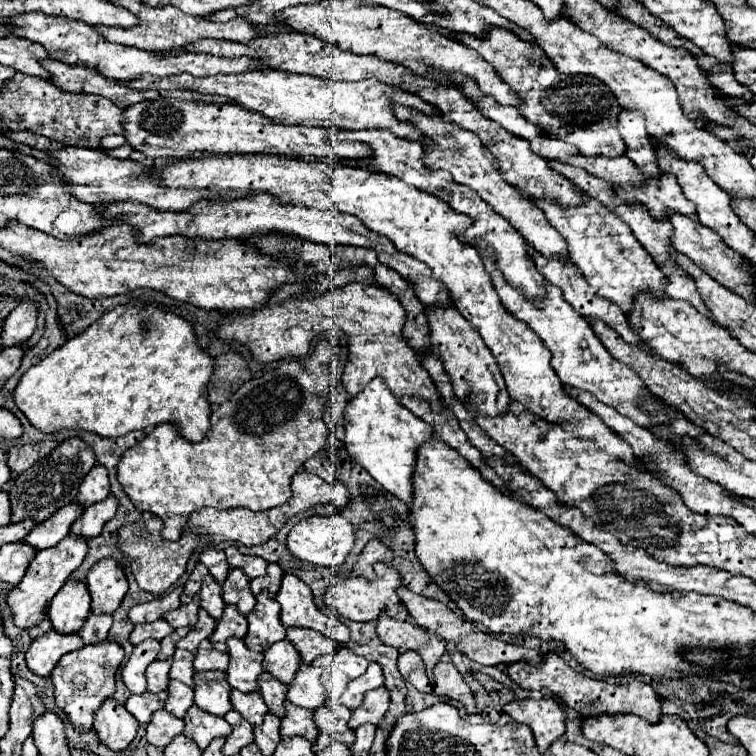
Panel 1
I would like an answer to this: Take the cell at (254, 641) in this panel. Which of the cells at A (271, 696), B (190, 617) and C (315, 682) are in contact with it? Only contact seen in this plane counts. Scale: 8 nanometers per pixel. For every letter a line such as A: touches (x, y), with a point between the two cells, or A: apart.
A: apart
B: apart
C: apart

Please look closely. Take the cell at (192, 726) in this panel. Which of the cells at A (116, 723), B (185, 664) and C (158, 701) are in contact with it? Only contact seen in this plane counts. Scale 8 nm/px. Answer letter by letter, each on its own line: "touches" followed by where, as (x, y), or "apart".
A: apart
B: apart
C: apart

